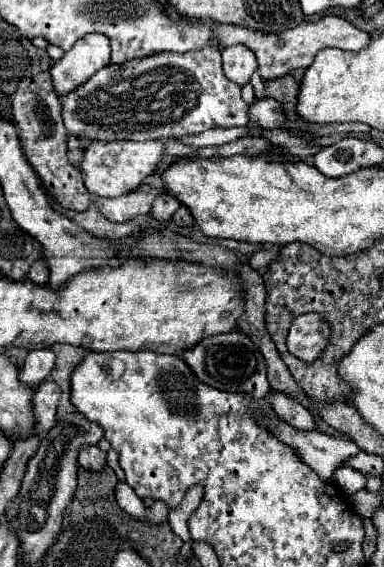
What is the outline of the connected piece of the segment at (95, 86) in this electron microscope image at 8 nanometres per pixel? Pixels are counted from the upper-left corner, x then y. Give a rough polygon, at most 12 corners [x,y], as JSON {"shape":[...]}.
{"shape":[[221,51],[105,65],[63,95],[67,133],[149,141],[245,127]]}

